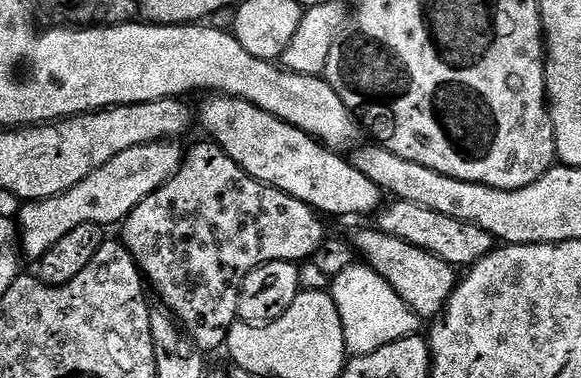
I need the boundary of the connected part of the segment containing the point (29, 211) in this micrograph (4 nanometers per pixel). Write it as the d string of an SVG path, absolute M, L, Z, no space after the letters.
M163 140L140 144L136 148L128 148L128 152L120 152L120 156L112 156L112 160L108 160L108 164L104 164L104 168L96 168L96 172L92 172L92 176L88 176L84 180L80 180L80 184L68 188L68 192L58 194L55 198L25 203L19 209L16 219L16 234L20 239L21 253L25 257L27 254L31 260L37 260L44 256L44 252L48 252L48 248L53 248L63 236L68 236L68 232L72 232L72 228L80 228L80 224L91 222L100 224L103 228L110 228L113 222L115 224L125 222L126 217L132 212L132 208L136 208L136 204L140 204L140 200L152 196L152 192L156 192L165 182L172 180L172 176L176 176L178 170L181 169L184 150L181 150L177 146L178 144L174 140Z

